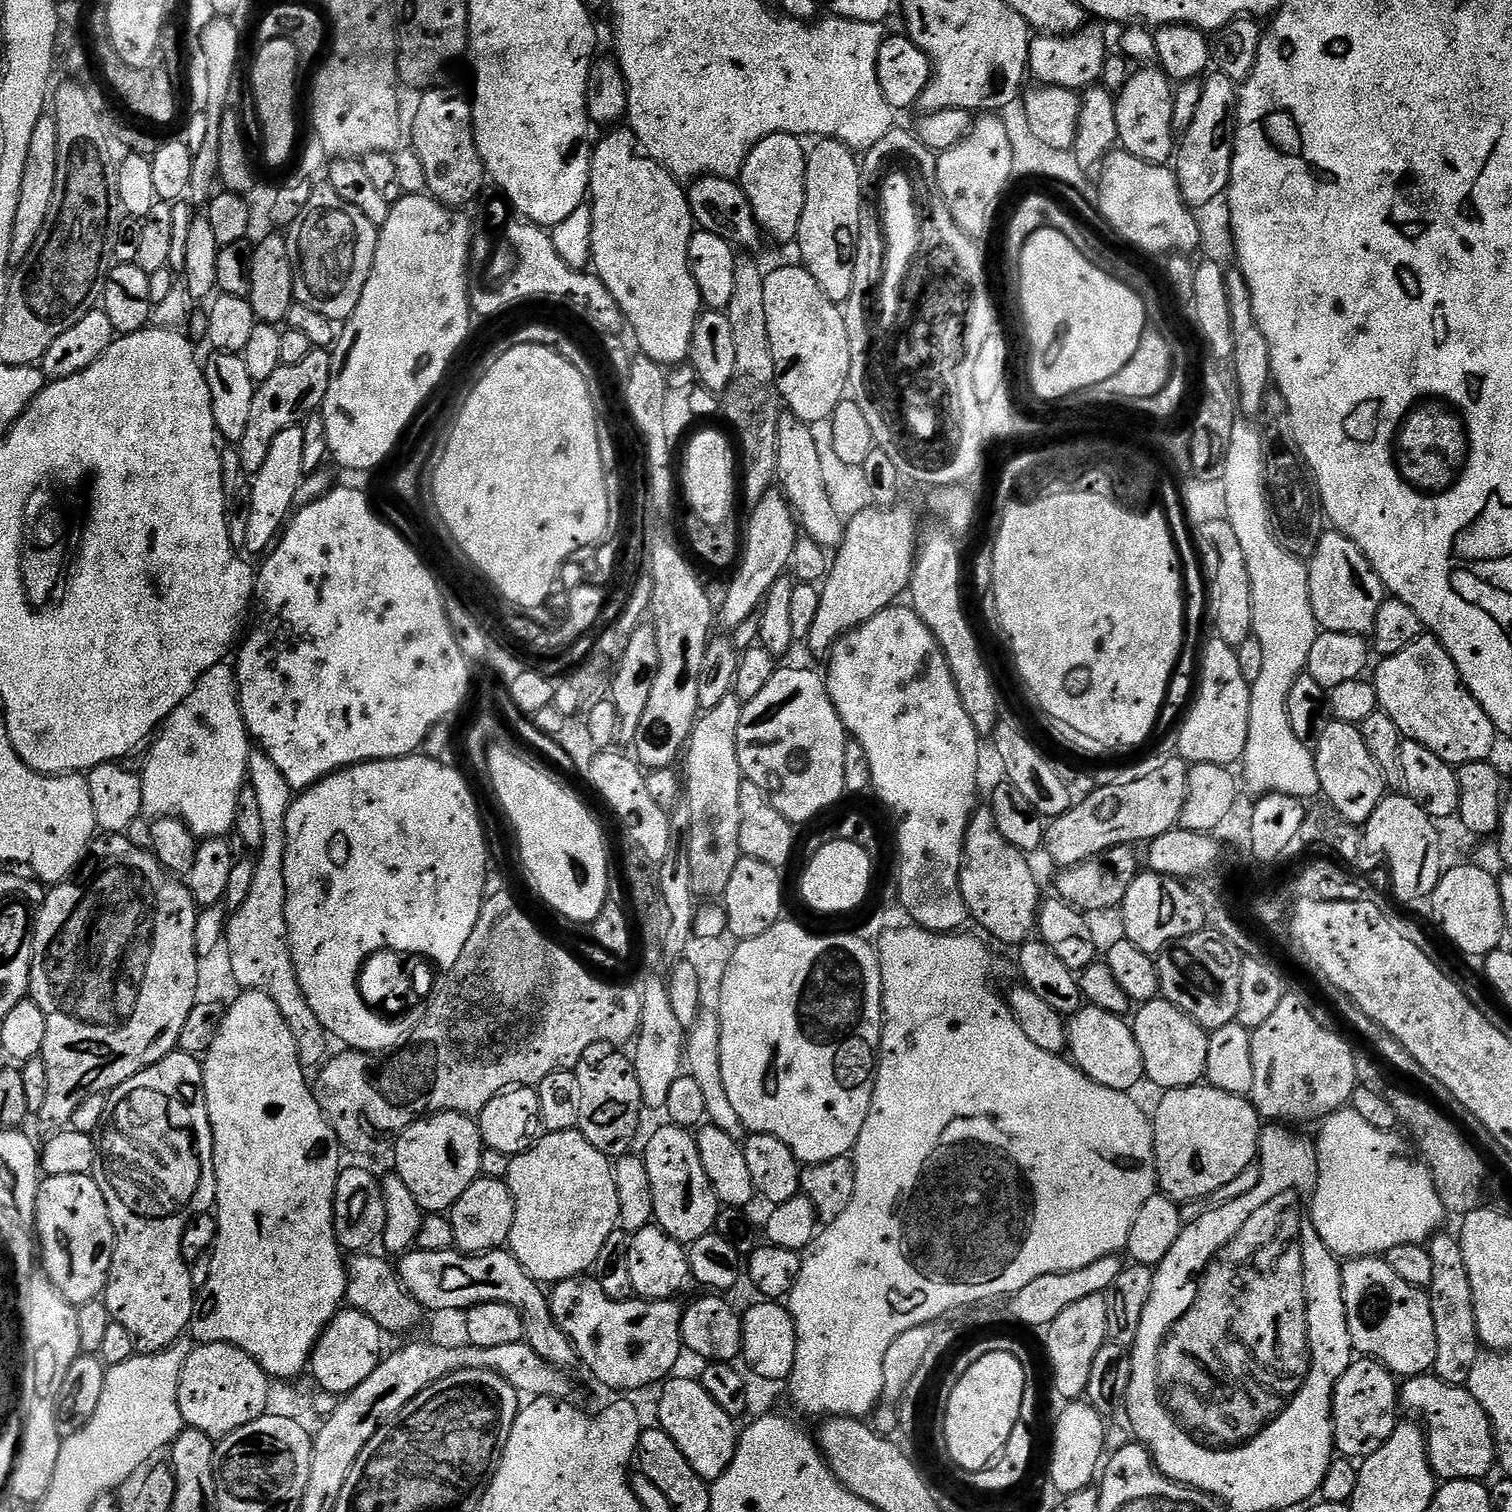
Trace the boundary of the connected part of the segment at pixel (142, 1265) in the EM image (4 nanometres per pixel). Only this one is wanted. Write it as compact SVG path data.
M177 1050L159 1060L154 1066L134 1074L134 1078L122 1082L122 1086L118 1086L112 1092L107 1093L104 1101L104 1113L100 1119L100 1126L94 1133L94 1139L96 1157L90 1175L98 1182L98 1190L102 1190L102 1198L106 1198L106 1206L110 1210L110 1222L114 1226L114 1234L116 1235L114 1258L110 1262L102 1303L106 1306L112 1322L118 1326L123 1326L134 1338L137 1353L149 1356L155 1352L164 1352L172 1346L174 1341L181 1339L189 1331L192 1323L192 1311L196 1305L196 1292L191 1284L190 1264L182 1254L182 1234L195 1216L211 1213L216 1207L216 1171L214 1170L214 1154L212 1153L214 1138L212 1137L212 1127L206 1106L204 1069L201 1061L197 1057Z

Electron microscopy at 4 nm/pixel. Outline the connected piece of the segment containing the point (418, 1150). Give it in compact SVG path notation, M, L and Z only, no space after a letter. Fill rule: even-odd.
M437 1112L417 1120L395 1141L395 1148L395 1175L406 1182L406 1190L414 1194L414 1202L428 1214L447 1213L458 1198L466 1194L468 1187L480 1176L485 1150L479 1123L460 1112Z

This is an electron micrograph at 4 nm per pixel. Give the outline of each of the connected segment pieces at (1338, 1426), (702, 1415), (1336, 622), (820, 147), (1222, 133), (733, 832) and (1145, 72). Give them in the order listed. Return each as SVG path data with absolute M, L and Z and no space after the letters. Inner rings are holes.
M1367 1358L1353 1359L1332 1392L1332 1442L1341 1457L1353 1462L1374 1454L1394 1434L1398 1423L1398 1380L1383 1364Z
M679 1376L669 1379L659 1389L660 1405L656 1408L657 1414L660 1415L659 1427L663 1428L666 1434L670 1434L670 1438L674 1438L674 1446L682 1450L686 1462L694 1466L694 1470L704 1481L715 1482L722 1478L736 1453L737 1421L730 1414L726 1414L722 1406L718 1406L718 1402L706 1391L699 1379L687 1380L686 1377Z
M1328 530L1321 536L1307 565L1310 606L1317 625L1325 632L1367 637L1374 618L1378 618L1378 606L1386 598L1386 589L1362 550L1340 532Z
M831 138L821 139L807 153L806 206L802 210L802 222L798 226L795 243L800 244L802 267L822 286L822 294L837 304L847 304L854 286L856 265L856 235L860 229L860 174L861 161L853 149Z
M1217 72L1209 73L1203 81L1202 100L1198 104L1197 113L1190 124L1190 130L1183 133L1182 144L1178 146L1174 164L1175 175L1178 178L1179 189L1185 203L1193 209L1198 209L1214 197L1223 194L1228 189L1230 170L1232 169L1233 146L1235 144L1235 114L1239 104L1239 91L1232 80Z
M731 692L716 706L707 709L692 728L684 754L684 796L691 816L688 838L691 890L700 900L723 897L734 866L742 856L738 842L741 826L741 803L738 799L743 772L737 754L737 730L742 708L743 703Z
M1144 66L1133 71L1126 86L1116 96L1119 147L1146 163L1167 165L1174 156L1174 142L1172 146L1172 139L1174 139L1172 130L1173 95L1173 81L1169 80L1159 67Z

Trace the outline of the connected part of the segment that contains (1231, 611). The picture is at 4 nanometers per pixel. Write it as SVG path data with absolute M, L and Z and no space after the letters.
M1227 519L1206 522L1195 530L1197 532L1194 532L1194 544L1198 549L1198 560L1206 573L1206 580L1207 576L1209 580L1208 604L1212 607L1212 624L1216 627L1215 639L1226 642L1230 647L1236 649L1238 646L1242 646L1242 642L1246 642L1246 638L1252 636L1252 619L1254 618L1250 570L1246 566L1246 558L1242 554L1242 542L1238 542L1238 538L1234 534L1234 526L1230 526Z

